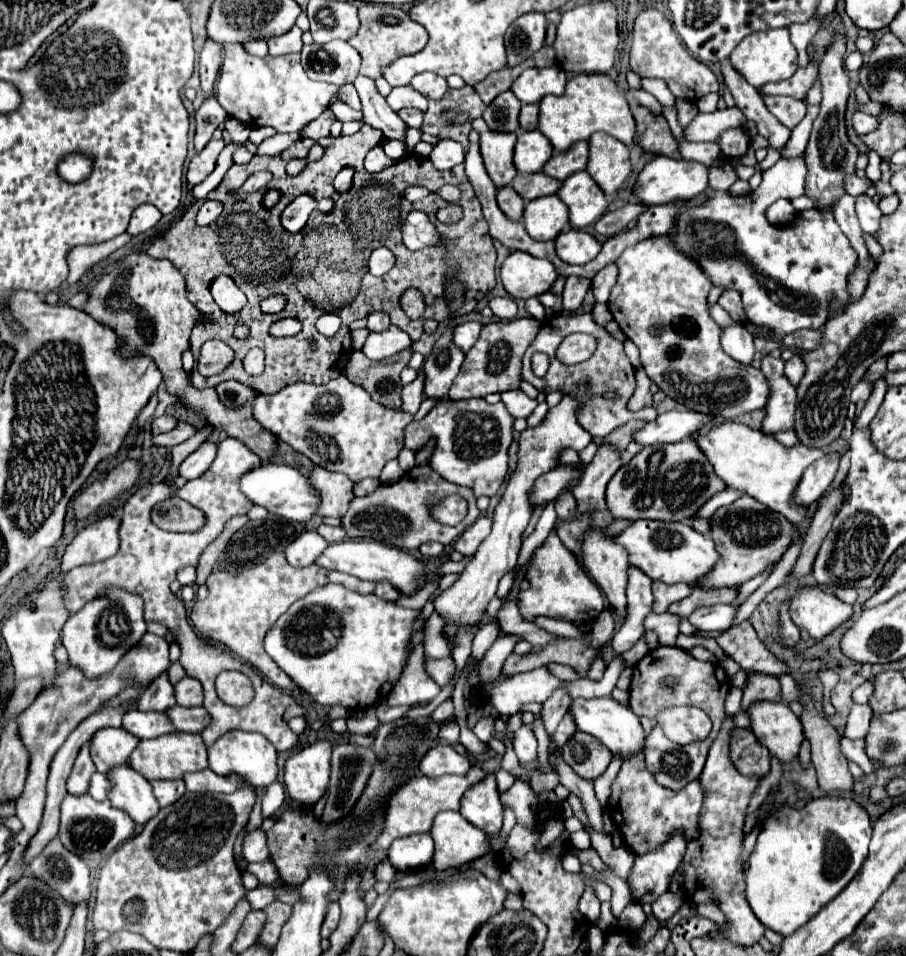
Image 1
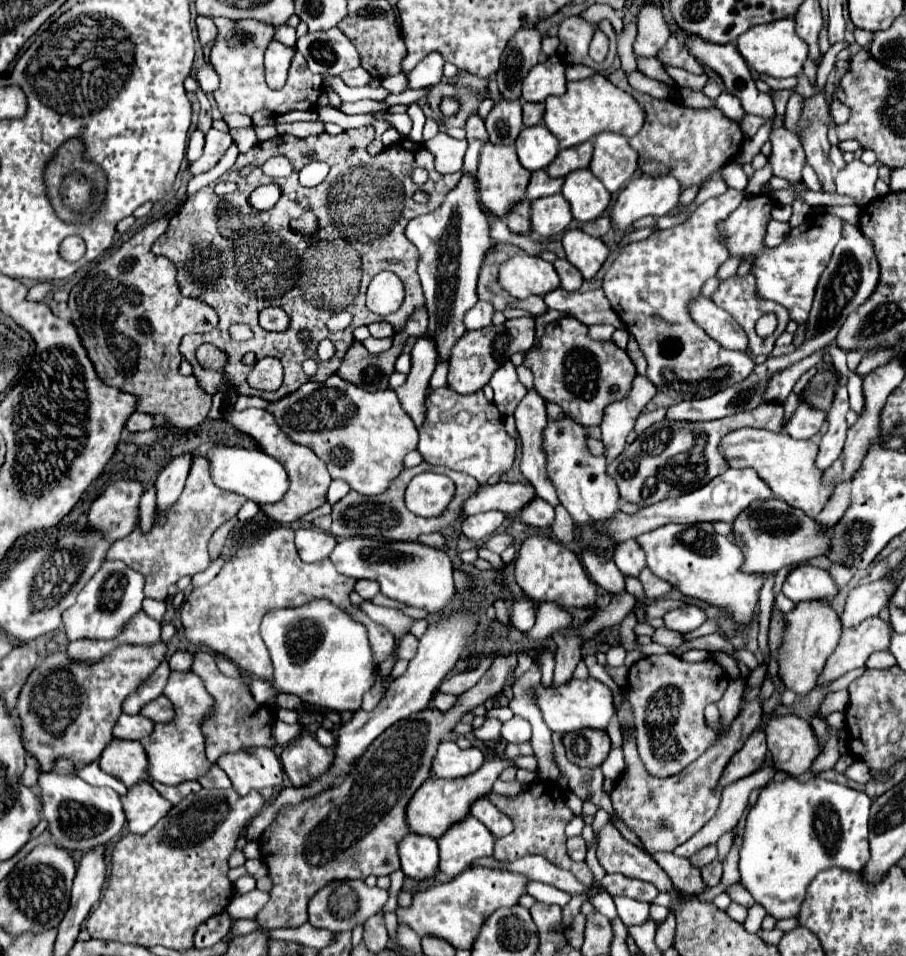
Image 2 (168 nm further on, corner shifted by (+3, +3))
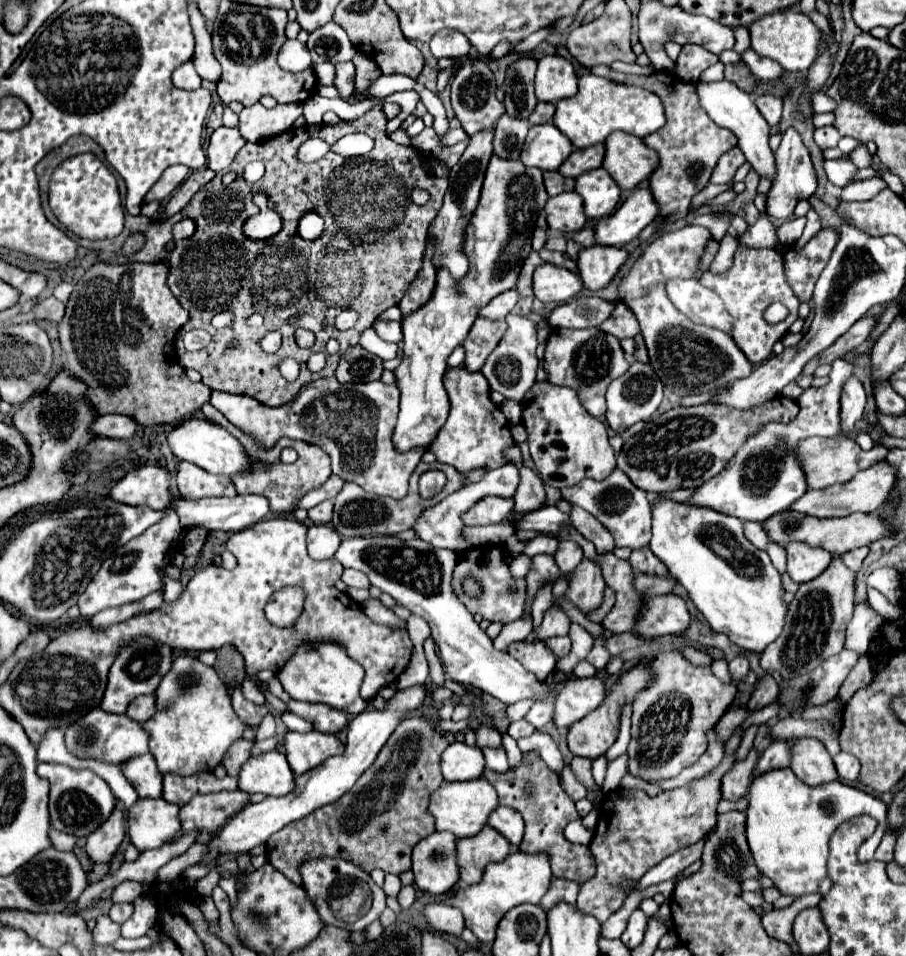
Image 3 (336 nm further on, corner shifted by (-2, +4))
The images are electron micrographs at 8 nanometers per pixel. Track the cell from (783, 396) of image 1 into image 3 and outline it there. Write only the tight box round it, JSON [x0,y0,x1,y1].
[700,245,800,363]

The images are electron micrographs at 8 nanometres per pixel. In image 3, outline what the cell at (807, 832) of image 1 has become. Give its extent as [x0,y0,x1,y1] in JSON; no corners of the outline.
[746,769,886,899]

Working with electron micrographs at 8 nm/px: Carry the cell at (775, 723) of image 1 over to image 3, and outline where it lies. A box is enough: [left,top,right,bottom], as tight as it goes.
[790,737,838,785]

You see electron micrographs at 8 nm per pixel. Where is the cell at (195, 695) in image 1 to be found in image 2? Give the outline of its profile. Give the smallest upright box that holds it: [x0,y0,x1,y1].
[141,672,213,784]

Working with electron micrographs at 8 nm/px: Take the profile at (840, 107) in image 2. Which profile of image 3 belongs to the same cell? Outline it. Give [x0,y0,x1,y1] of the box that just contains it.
[814,91,836,113]

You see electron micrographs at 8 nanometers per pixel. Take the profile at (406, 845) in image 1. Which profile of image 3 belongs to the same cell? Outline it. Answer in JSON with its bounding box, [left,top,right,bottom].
[412,833,458,895]

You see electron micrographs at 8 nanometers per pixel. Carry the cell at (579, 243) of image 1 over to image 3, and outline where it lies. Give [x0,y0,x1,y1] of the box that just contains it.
[578,245,628,289]

